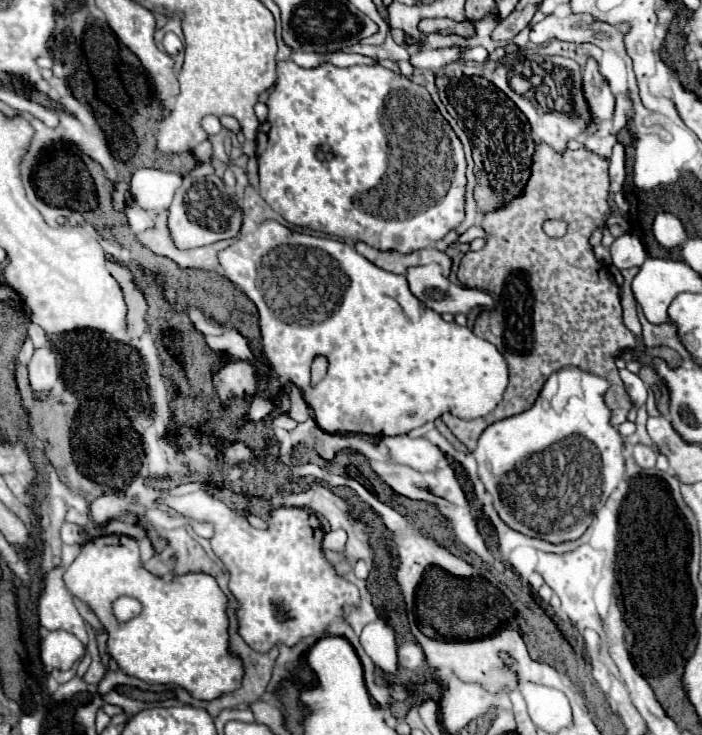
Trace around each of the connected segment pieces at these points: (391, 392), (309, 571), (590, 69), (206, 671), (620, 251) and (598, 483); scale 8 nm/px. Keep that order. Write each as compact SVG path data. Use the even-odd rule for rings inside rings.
M265 220L255 232L221 250L219 262L225 276L257 304L263 354L269 366L269 378L261 378L249 362L225 362L213 376L223 406L233 396L253 396L255 392L275 396L287 382L293 382L301 388L305 402L315 410L315 420L325 432L399 436L437 420L445 412L463 420L487 416L503 398L509 382L507 360L491 342L477 338L469 328L445 322L411 294L405 276L377 268L341 240L295 232L277 220ZM315 354L329 358L329 370L319 384L311 386L309 366Z
M199 490L181 496L175 502L175 510L181 512L187 518L193 518L197 522L211 522L213 524L213 538L211 548L221 558L221 562L229 570L229 590L239 600L239 634L243 640L257 652L265 654L277 644L295 646L305 636L315 634L335 634L335 636L349 636L351 626L343 616L343 608L347 604L359 602L359 590L355 584L347 582L343 576L337 574L333 564L325 558L321 542L323 542L323 528L317 520L317 516L311 510L305 508L273 508L267 518L267 528L259 530L253 528L247 520L231 512L221 500L215 496Z
M593 58L587 60L585 72L583 72L583 90L589 102L589 110L595 118L595 122L589 128L589 134L591 134L603 118L609 118L613 114L613 108L615 108L615 96L609 88L609 82L601 76L599 66Z
M107 534L97 536L83 544L81 554L75 558L75 562L65 570L65 586L73 596L87 602L95 616L101 620L101 624L107 628L107 654L117 662L117 666L143 682L149 684L175 684L187 690L197 700L215 700L225 694L235 692L245 676L241 658L231 650L231 638L229 638L229 618L227 618L227 606L229 598L219 588L217 580L207 572L187 572L173 580L165 580L163 576L155 576L147 568L143 568L141 556L139 556L139 544L131 536L121 534ZM117 596L131 596L137 598L143 604L143 610L137 618L119 624L113 618L111 602Z
M623 234L615 238L615 242L609 246L609 254L611 254L611 264L617 270L627 270L633 266L639 268L647 260L647 250L643 248L641 240L633 234Z
M563 368L549 376L535 404L523 414L491 424L479 438L473 456L479 464L479 478L493 494L493 506L503 522L525 534L549 542L579 538L591 524L595 512L605 504L625 474L625 442L611 424L611 410L605 404L609 382L581 368Z

